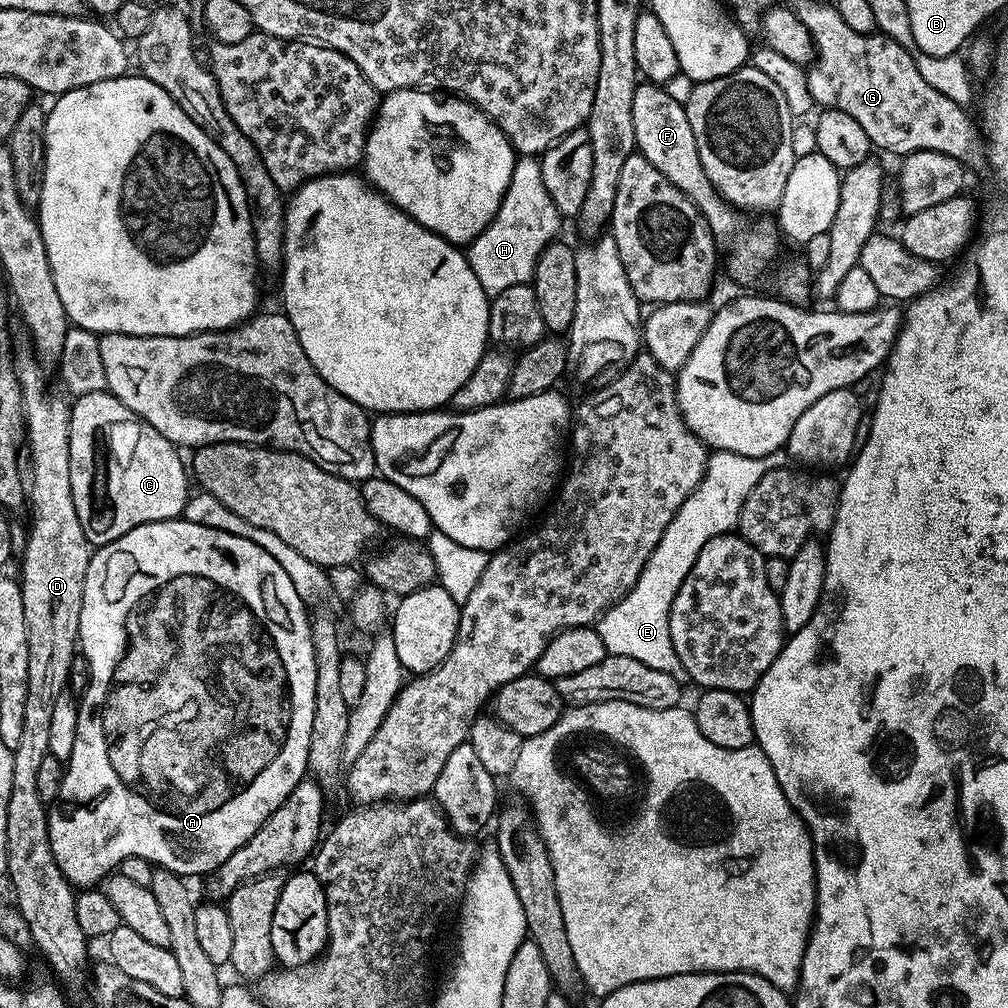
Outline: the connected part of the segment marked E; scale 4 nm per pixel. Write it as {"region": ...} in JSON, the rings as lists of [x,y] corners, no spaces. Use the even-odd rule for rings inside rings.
{"region":[[[785,449],[765,456],[743,456],[719,450],[709,455],[702,482],[688,495],[686,502],[668,523],[638,582],[620,599],[619,604],[612,605],[596,621],[594,627],[602,638],[607,655],[638,658],[638,662],[646,662],[646,666],[662,670],[675,680],[688,680],[688,671],[674,650],[674,642],[670,642],[670,606],[686,574],[690,574],[698,554],[702,554],[702,546],[706,546],[710,538],[731,533],[737,527],[743,503],[762,476],[776,468],[787,467],[789,462],[790,457]]]}

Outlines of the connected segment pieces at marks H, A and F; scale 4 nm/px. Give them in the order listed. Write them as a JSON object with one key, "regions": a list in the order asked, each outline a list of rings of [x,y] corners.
{"regions":[[[[520,156],[514,166],[508,193],[498,208],[498,214],[490,226],[472,243],[467,245],[466,255],[474,278],[482,282],[482,290],[489,296],[502,294],[510,286],[527,284],[532,279],[536,263],[547,244],[557,239],[562,217],[557,208],[552,207],[548,191],[542,182],[540,161],[534,156]]],[[[183,518],[155,520],[149,524],[134,526],[134,530],[122,534],[122,538],[103,545],[102,552],[104,552],[104,556],[99,556],[99,554],[93,555],[89,562],[87,583],[92,586],[96,583],[104,584],[104,592],[88,590],[82,596],[78,648],[82,653],[83,661],[88,667],[88,685],[82,691],[82,695],[78,700],[78,734],[74,742],[74,754],[70,754],[70,758],[66,761],[64,781],[60,787],[60,795],[56,797],[54,803],[47,809],[49,842],[53,850],[53,858],[69,883],[80,890],[97,887],[109,873],[119,869],[122,861],[131,856],[146,858],[155,867],[165,868],[185,878],[204,875],[204,877],[207,877],[215,872],[218,866],[222,866],[222,862],[226,862],[226,858],[230,858],[230,854],[234,854],[234,850],[238,850],[238,846],[245,844],[260,829],[262,822],[266,822],[266,818],[270,818],[270,814],[274,814],[274,810],[278,810],[278,806],[282,806],[288,801],[290,790],[294,790],[294,786],[298,786],[298,782],[305,779],[308,772],[310,730],[314,726],[314,682],[316,681],[310,612],[307,612],[309,609],[306,607],[306,603],[298,596],[297,591],[294,590],[294,584],[290,582],[289,575],[260,546],[255,545],[254,542],[248,541],[246,538],[235,536],[224,530],[211,529],[210,526],[202,526]]],[[[647,82],[637,83],[634,90],[634,138],[639,155],[645,156],[696,209],[704,215],[717,241],[728,243],[732,253],[728,256],[728,272],[740,284],[752,284],[772,264],[782,243],[777,221],[772,218],[745,218],[732,205],[725,202],[718,190],[706,178],[702,162],[698,158],[698,142],[694,142],[694,130],[690,130],[690,118],[683,104],[670,98],[667,87]]]]}

